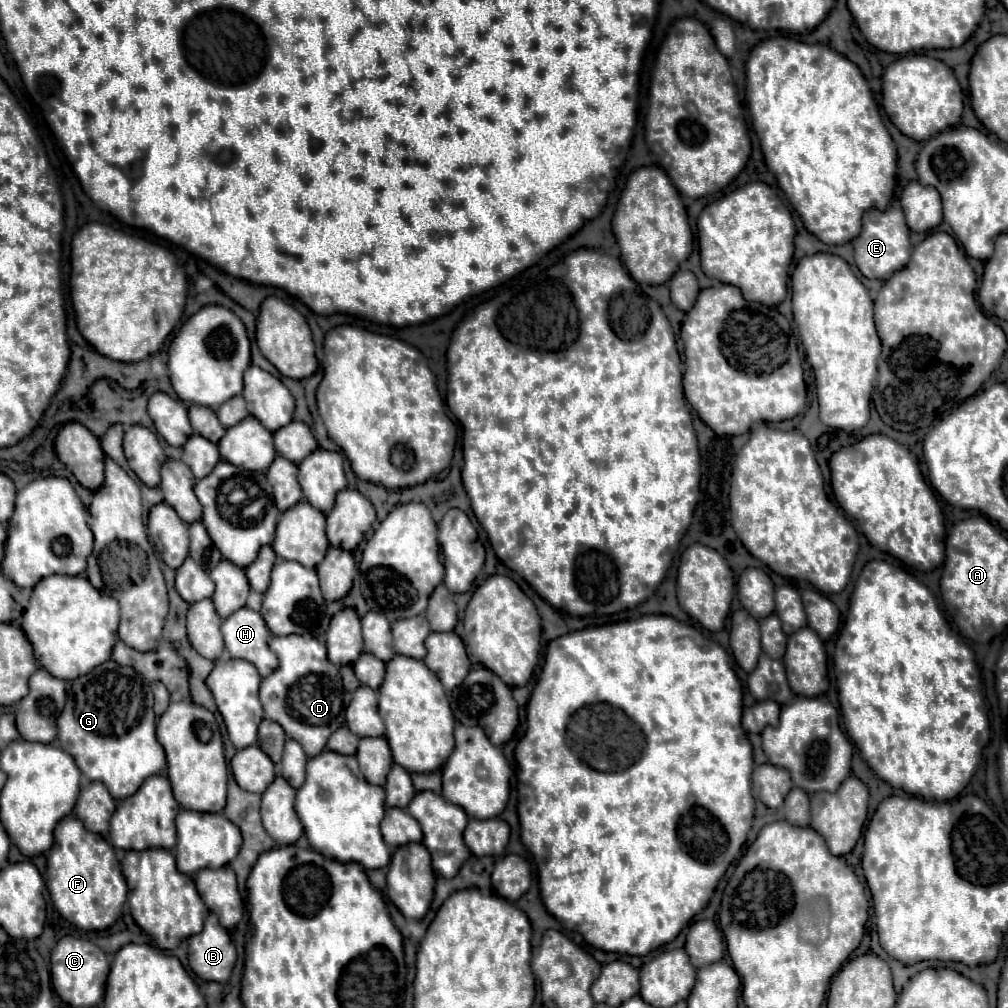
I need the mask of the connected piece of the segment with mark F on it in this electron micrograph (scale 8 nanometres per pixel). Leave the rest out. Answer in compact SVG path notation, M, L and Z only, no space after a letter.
M68 815L54 829L54 847L48 857L46 885L56 911L72 925L84 931L108 929L122 911L126 901L126 881L120 871L120 863L114 855L114 847L100 835L86 831L84 823Z

